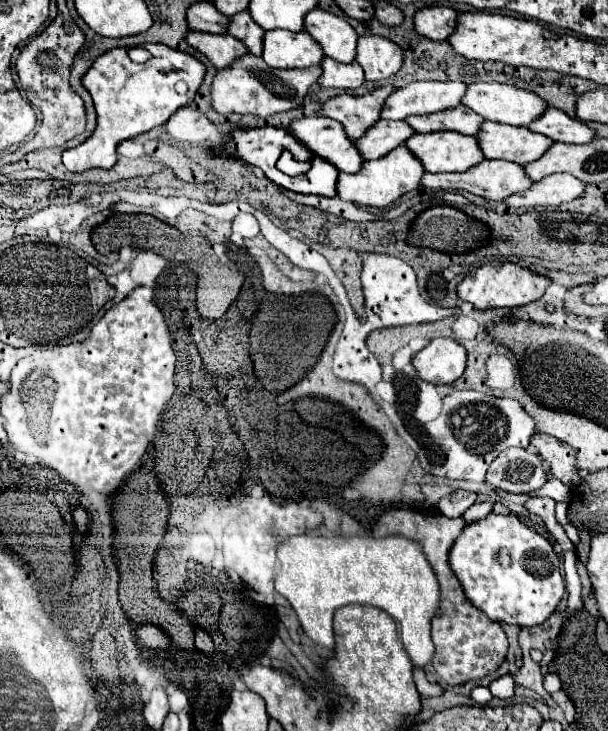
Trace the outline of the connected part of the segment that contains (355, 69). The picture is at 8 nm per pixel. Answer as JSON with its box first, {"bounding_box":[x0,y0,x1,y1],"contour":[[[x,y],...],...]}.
{"bounding_box":[318,57,364,89],"contour":[[[330,57],[322,59],[322,75],[318,85],[336,89],[358,89],[364,83],[364,71],[356,63],[338,63]]]}

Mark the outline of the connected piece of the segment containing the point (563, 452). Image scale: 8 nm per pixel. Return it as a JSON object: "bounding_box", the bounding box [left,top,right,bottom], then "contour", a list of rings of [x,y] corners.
{"bounding_box":[530,433,580,487],"contour":[[[534,433],[530,445],[534,445],[540,457],[552,467],[556,479],[560,479],[568,487],[576,487],[580,483],[580,477],[576,473],[576,451],[546,433]]]}

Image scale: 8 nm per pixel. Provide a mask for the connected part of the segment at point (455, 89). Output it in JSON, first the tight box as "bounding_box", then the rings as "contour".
{"bounding_box":[380,81,466,119],"contour":[[[416,81],[406,87],[394,89],[388,95],[380,119],[404,119],[408,115],[428,115],[460,105],[466,85],[462,81]]]}

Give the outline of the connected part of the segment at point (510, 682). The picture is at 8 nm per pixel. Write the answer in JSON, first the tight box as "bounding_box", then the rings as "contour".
{"bounding_box":[490,675,514,699],"contour":[[[504,675],[500,679],[494,679],[490,683],[490,691],[498,699],[508,699],[508,697],[514,695],[514,679],[510,675]]]}

